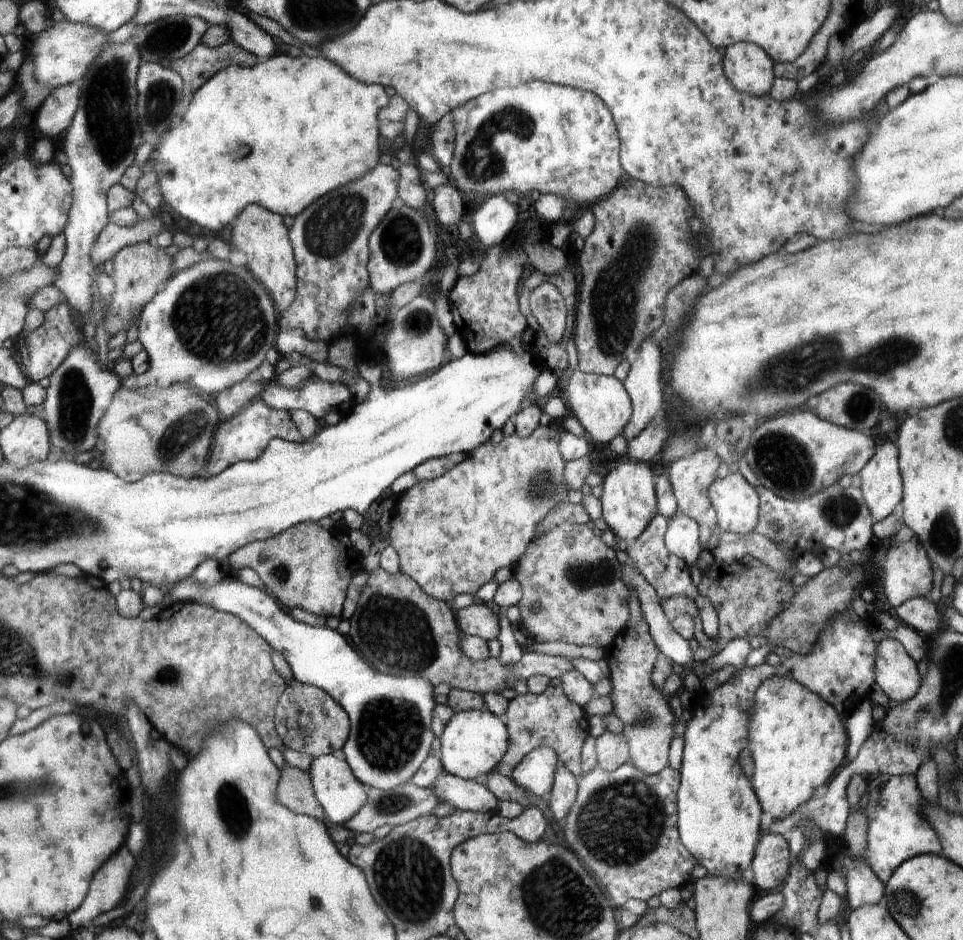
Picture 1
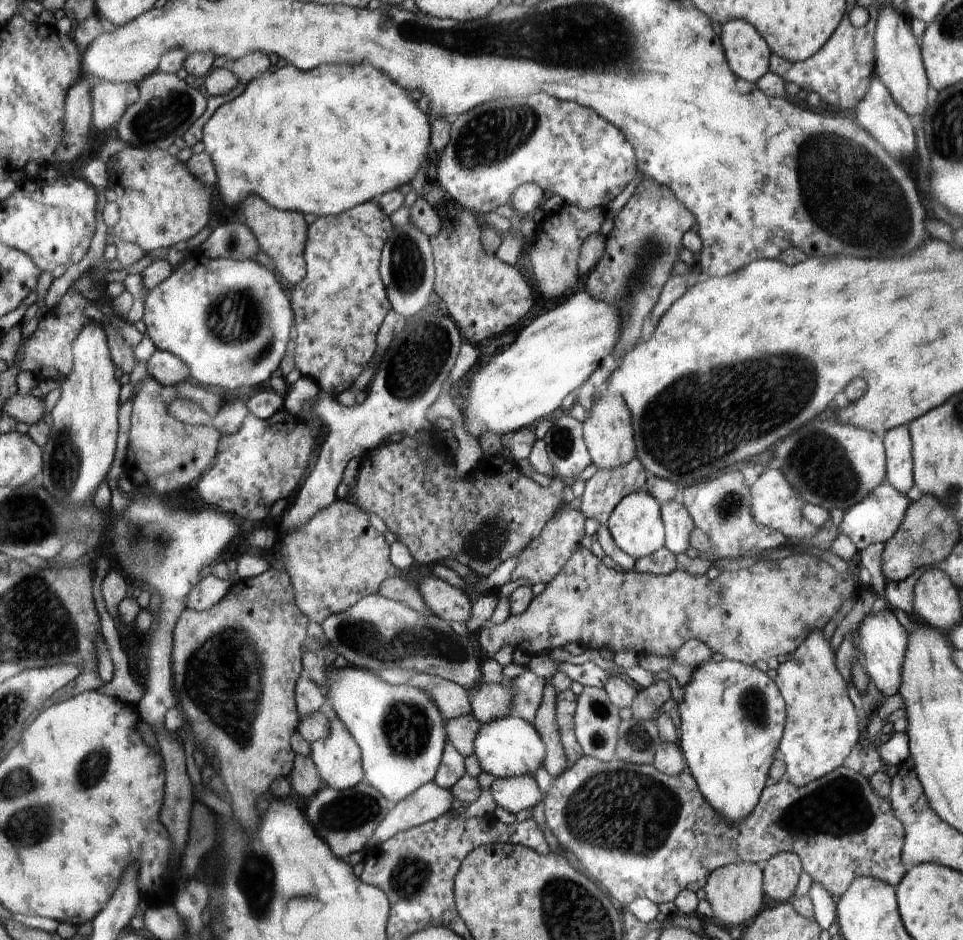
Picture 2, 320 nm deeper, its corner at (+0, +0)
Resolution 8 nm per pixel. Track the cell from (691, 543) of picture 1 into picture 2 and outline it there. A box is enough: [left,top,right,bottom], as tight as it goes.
[661,499,696,555]

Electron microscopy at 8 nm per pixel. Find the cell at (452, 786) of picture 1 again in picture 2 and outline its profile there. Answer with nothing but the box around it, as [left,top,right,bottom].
[367,781,454,849]

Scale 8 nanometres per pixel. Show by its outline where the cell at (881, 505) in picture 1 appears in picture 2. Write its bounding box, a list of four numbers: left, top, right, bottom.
[885,425,914,494]

